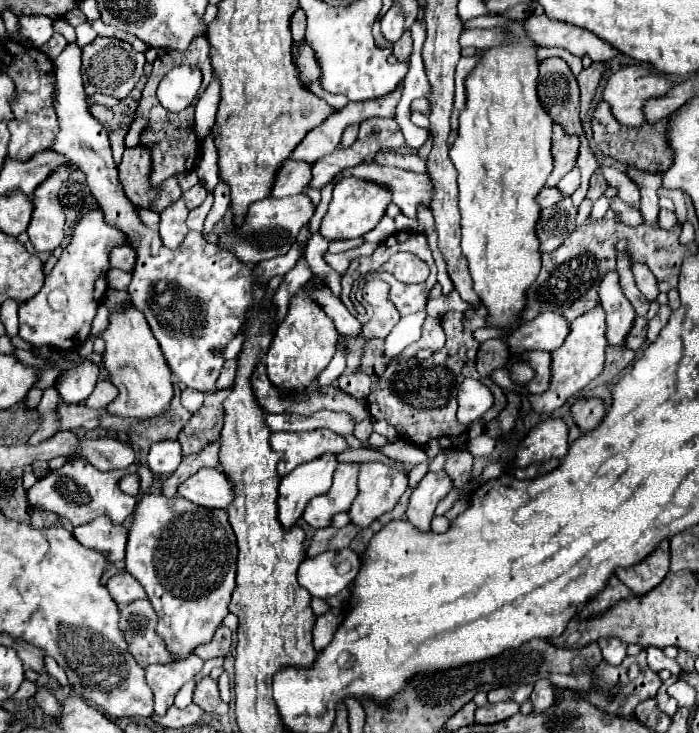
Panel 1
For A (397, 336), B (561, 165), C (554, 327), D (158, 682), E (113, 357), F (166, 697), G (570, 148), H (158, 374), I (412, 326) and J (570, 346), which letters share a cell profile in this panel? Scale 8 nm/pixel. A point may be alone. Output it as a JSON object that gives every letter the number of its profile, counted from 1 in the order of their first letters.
{"A":1,"B":2,"C":3,"D":4,"E":5,"F":4,"G":2,"H":5,"I":1,"J":6}

